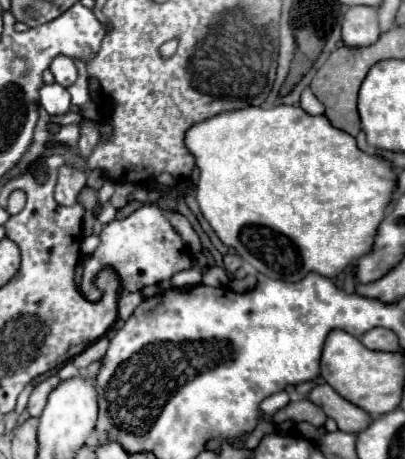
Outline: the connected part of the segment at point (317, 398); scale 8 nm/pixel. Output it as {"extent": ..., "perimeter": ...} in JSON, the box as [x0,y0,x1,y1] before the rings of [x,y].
{"extent":[308,384,370,434],"perimeter":[[[328,384],[316,386],[308,394],[308,400],[318,404],[326,412],[326,416],[334,418],[338,424],[338,430],[342,430],[342,432],[358,434],[358,432],[362,432],[362,428],[370,426],[370,414],[364,412],[362,408],[350,404],[342,396],[338,396],[338,392],[334,392],[334,388],[330,388]]]}

